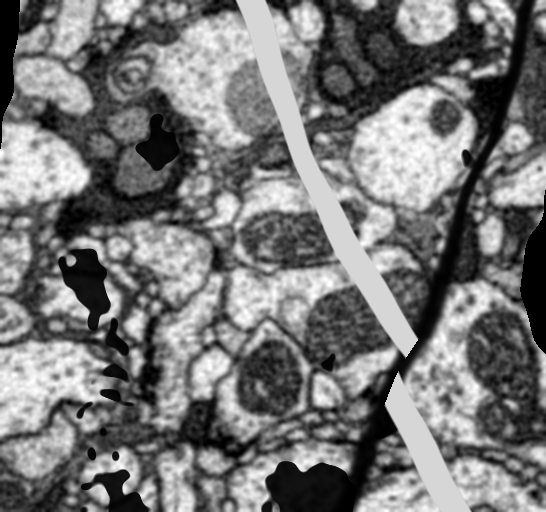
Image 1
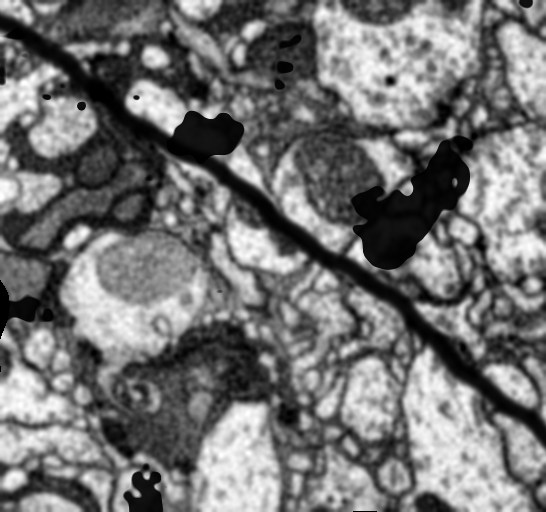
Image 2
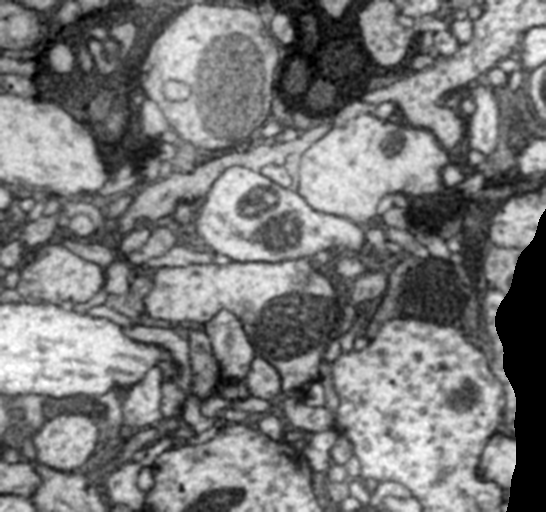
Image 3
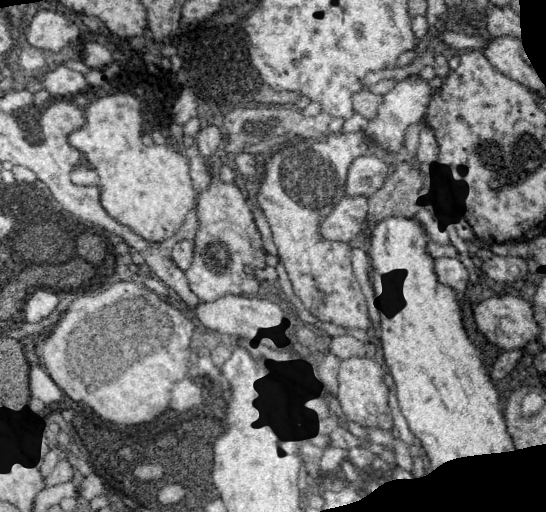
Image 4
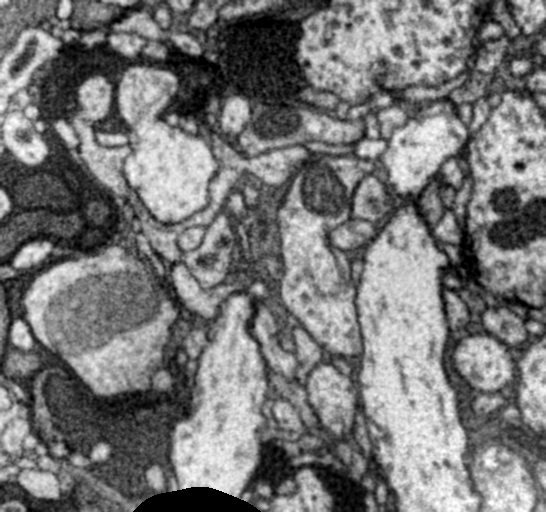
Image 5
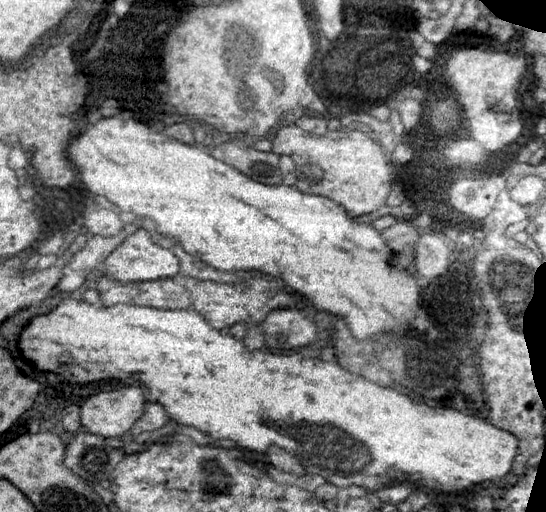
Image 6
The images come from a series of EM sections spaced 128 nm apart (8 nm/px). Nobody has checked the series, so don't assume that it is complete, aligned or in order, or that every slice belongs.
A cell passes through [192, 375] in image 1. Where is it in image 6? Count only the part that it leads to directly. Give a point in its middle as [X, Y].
[153, 417]

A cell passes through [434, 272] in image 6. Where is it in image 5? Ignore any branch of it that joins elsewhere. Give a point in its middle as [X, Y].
[236, 114]

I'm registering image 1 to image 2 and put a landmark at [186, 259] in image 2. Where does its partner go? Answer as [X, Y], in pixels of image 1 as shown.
[260, 136]

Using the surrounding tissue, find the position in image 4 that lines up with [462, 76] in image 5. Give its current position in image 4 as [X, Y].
[420, 40]

